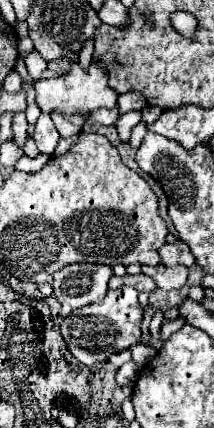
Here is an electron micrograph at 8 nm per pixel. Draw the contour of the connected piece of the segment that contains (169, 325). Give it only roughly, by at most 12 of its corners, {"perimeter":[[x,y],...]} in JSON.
{"perimeter":[[182,315],[164,321],[160,327],[160,339],[166,341],[172,333],[182,329],[186,321]]}

